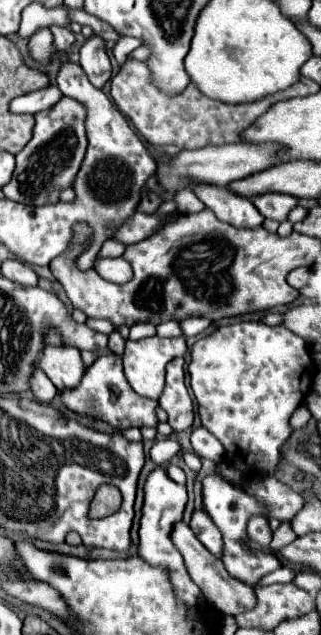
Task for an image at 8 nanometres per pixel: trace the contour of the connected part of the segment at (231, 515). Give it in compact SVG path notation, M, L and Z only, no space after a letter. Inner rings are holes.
M207 475L201 483L203 483L203 507L205 507L205 511L209 513L209 517L213 519L213 523L219 527L219 531L223 535L223 557L221 557L221 561L223 561L225 569L235 579L239 579L247 585L253 585L255 581L259 581L269 571L279 569L283 563L275 553L251 549L247 545L247 531L245 531L247 519L251 515L261 515L263 507L249 493L245 493L243 489L219 479L217 475Z

